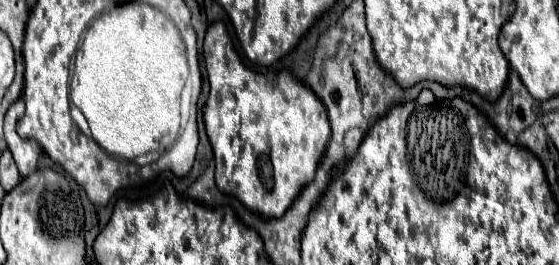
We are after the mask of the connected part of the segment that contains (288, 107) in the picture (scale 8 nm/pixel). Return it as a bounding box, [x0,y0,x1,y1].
[204,22,330,218]

